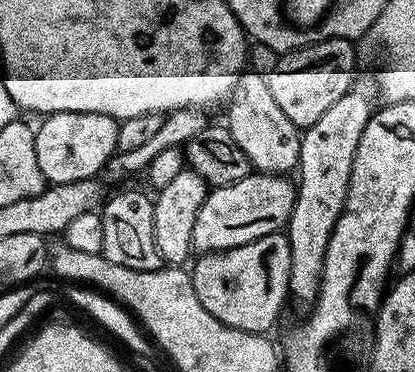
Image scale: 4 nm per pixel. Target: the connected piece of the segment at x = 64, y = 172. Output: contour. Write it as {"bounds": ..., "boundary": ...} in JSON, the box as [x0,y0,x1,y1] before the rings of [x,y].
{"bounds":[35,111,118,184],"boundary":[[[60,111],[46,115],[35,127],[35,157],[46,184],[70,183],[100,176],[107,161],[117,154],[118,120],[103,113]]]}

